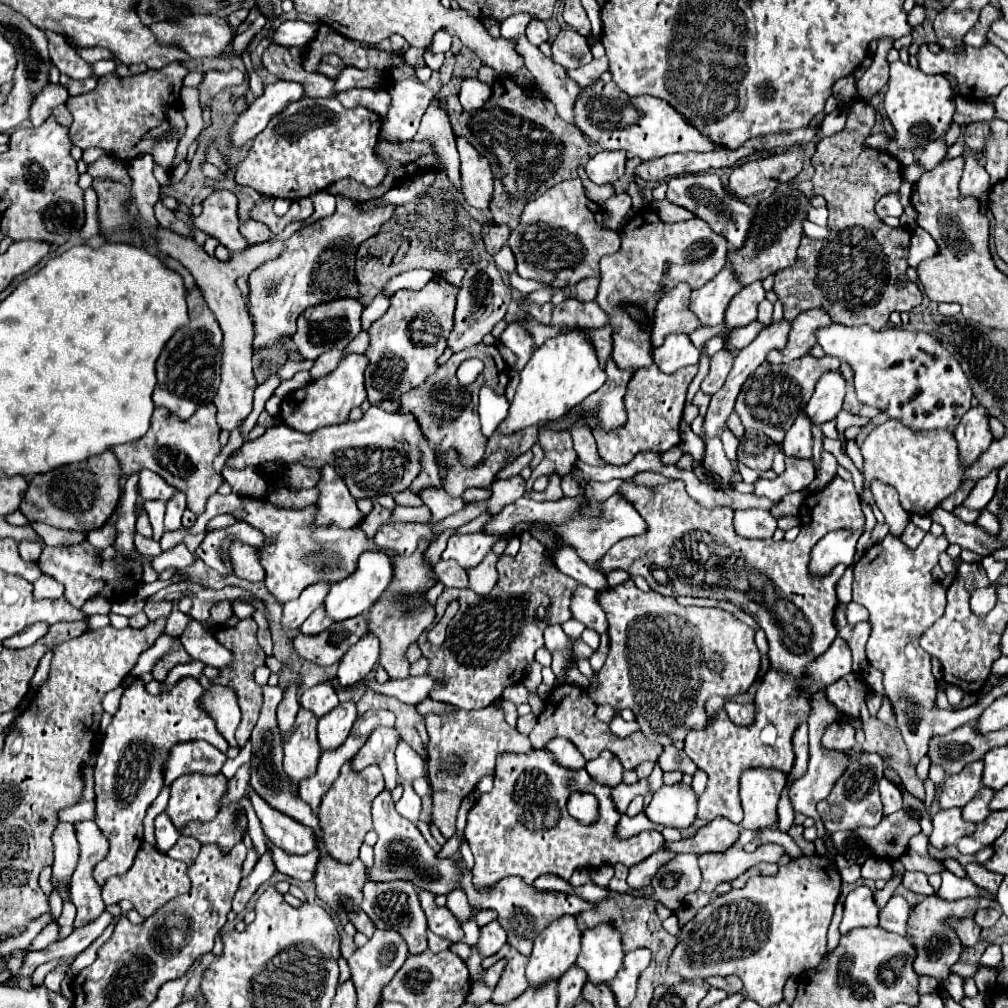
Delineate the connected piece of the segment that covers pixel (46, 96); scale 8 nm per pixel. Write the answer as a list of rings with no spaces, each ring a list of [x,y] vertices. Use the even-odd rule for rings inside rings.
[[[60,83],[50,85],[42,93],[38,93],[36,99],[34,99],[34,103],[32,103],[32,111],[30,111],[32,125],[34,127],[42,125],[60,103],[66,103],[68,101],[68,97],[70,97],[68,89],[64,85],[60,85]]]

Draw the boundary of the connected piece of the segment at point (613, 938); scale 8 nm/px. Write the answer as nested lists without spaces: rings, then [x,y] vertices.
[[[606,921],[582,933],[582,951],[576,965],[588,973],[592,983],[610,983],[624,961],[622,933],[614,923]]]

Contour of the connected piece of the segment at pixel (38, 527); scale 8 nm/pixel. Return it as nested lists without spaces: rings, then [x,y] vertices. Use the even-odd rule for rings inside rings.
[[[30,521],[30,527],[44,537],[44,541],[48,545],[76,545],[76,543],[82,543],[86,539],[86,533],[80,533],[80,531],[60,531],[60,529],[54,529],[46,523],[40,523],[40,521]]]

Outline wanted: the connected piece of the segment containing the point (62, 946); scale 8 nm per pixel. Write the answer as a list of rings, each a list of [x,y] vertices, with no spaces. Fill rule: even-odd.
[[[102,913],[94,923],[88,923],[84,925],[82,929],[76,929],[70,937],[66,939],[60,939],[60,941],[54,941],[52,945],[48,945],[46,949],[40,949],[40,951],[30,951],[26,961],[24,961],[24,967],[18,975],[30,975],[38,965],[42,963],[48,963],[48,961],[58,961],[62,957],[74,957],[78,955],[80,951],[84,951],[96,937],[100,937],[100,933],[108,927],[108,923],[112,921],[112,915],[110,913]]]

